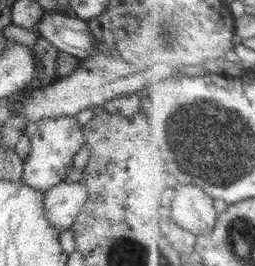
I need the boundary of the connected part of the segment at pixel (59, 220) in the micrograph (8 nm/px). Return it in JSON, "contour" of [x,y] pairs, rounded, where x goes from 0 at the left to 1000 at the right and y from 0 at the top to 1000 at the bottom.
{"contour":[[[255,677],[173,726],[173,805],[220,865],[271,865],[290,842],[306,801],[329,786],[345,729],[314,684]]]}

